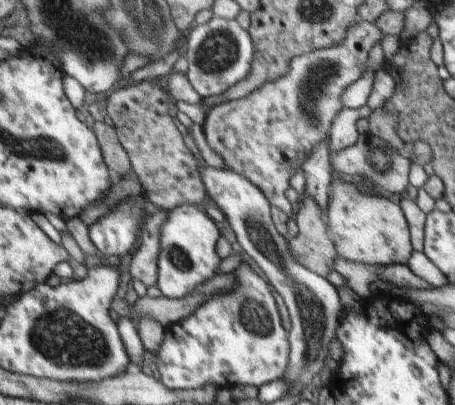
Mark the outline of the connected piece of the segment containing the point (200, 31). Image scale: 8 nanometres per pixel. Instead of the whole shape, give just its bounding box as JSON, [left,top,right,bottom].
[183,17,257,98]

